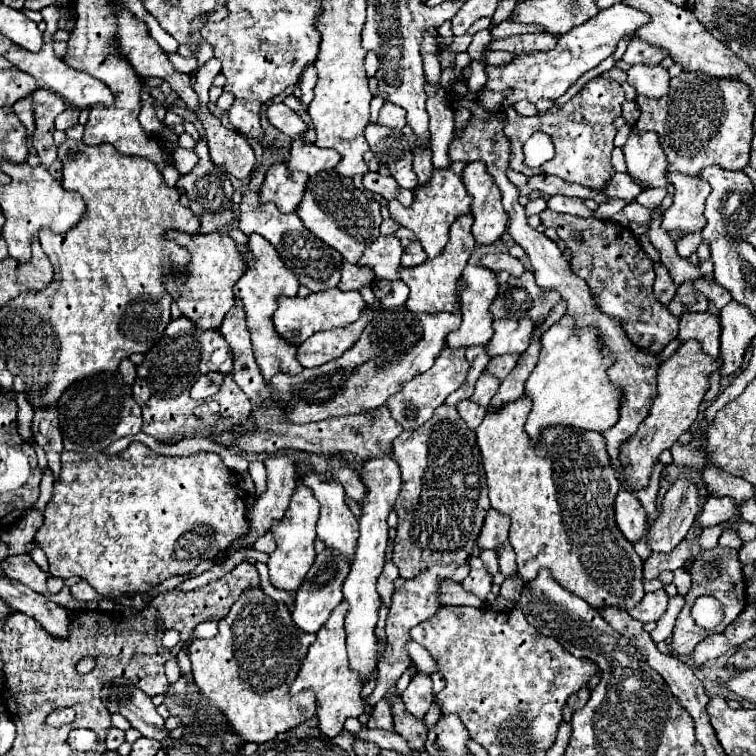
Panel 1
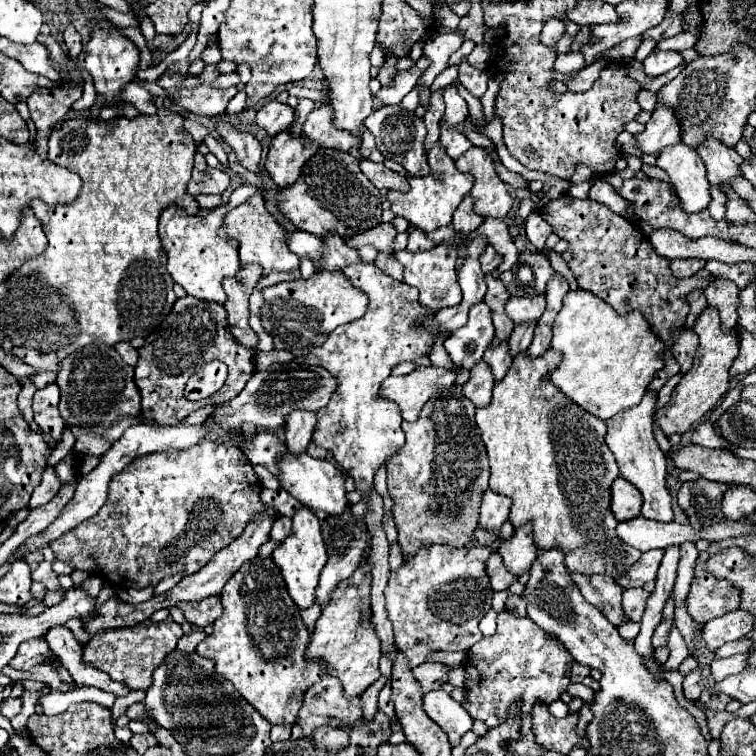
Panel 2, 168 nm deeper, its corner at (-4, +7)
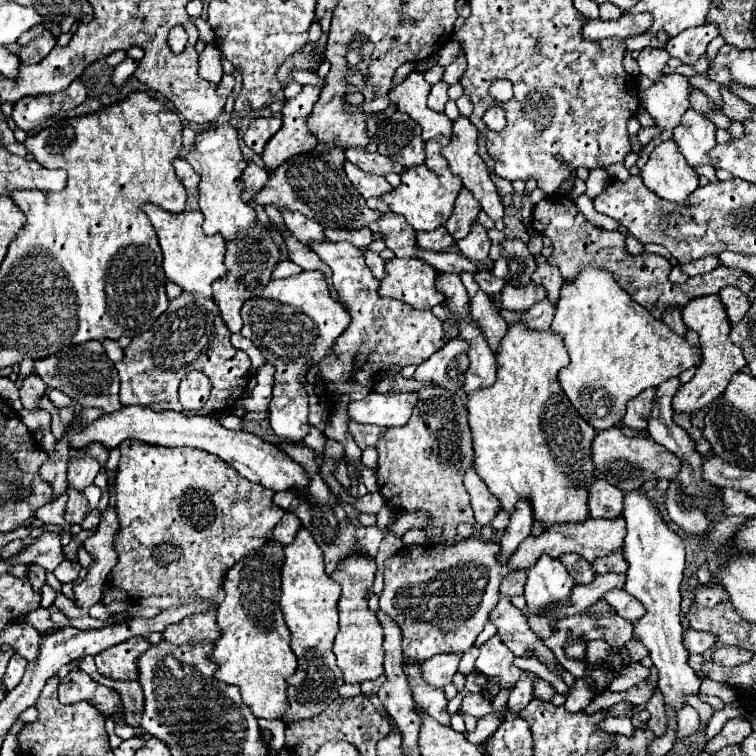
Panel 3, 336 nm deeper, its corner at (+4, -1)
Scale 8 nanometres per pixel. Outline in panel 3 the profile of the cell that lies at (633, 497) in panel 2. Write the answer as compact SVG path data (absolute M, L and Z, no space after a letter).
M597 479L589 487L589 515L595 519L617 519L623 511L623 491Z

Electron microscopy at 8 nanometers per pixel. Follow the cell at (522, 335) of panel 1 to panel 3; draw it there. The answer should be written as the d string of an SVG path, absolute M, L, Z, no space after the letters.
M529 283L527 287L507 285L501 293L501 307L507 311L527 311L545 297L545 289L535 283Z

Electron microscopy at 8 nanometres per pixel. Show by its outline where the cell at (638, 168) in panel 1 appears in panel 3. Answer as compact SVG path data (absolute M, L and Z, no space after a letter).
M669 73L651 89L641 93L641 105L649 111L661 133L677 127L681 115L689 109L689 81L683 75Z

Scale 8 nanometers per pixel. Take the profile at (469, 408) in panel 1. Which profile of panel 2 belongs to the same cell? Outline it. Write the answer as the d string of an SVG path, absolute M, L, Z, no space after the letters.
M479 361L473 369L471 369L471 377L469 381L463 385L463 393L465 397L475 405L475 407L485 407L491 401L491 391L493 391L495 379L491 373L491 367L487 361Z

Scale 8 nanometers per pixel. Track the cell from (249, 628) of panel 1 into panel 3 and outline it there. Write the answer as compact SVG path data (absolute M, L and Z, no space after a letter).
M267 543L257 551L251 551L249 555L241 557L225 575L225 599L217 607L217 627L221 631L221 637L213 641L213 651L209 653L209 659L213 659L219 669L215 671L215 677L219 681L237 685L241 691L243 703L251 709L251 713L257 719L281 719L281 715L287 711L287 677L291 677L297 671L297 657L291 649L291 631L283 619L281 607L279 607L279 589L281 589L281 565L283 565L283 545L279 543Z

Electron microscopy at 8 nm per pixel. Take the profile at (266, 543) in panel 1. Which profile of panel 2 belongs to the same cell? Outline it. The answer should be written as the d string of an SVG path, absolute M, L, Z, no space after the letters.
M279 515L277 521L273 523L271 539L275 539L275 541L283 541L289 533L291 533L291 517L283 517L283 515Z

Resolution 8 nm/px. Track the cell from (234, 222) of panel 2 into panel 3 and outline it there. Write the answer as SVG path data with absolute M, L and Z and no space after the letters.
M219 125L197 135L193 149L185 155L191 167L201 175L199 187L199 207L205 215L203 231L205 235L223 235L233 241L241 231L251 231L257 223L255 209L243 201L243 181L241 173L245 169L245 159L239 149L237 129L233 125Z

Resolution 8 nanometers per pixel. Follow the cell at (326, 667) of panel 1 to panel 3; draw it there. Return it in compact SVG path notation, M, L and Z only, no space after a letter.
M351 555L349 559L341 561L339 569L331 575L333 581L341 585L341 597L337 601L339 611L339 631L335 635L333 653L337 657L337 667L345 677L345 683L363 683L373 681L383 675L383 631L377 617L369 611L367 599L371 595L373 577L375 577L375 561L367 555Z

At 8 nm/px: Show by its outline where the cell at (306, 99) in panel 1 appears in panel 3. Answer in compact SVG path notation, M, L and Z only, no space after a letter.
M145 203L143 211L153 223L153 229L159 237L159 245L163 251L163 269L169 281L179 285L187 293L197 293L211 297L211 283L225 277L229 271L225 267L225 239L221 235L207 237L201 229L203 215L201 211L183 211L179 215L163 211L153 203Z

